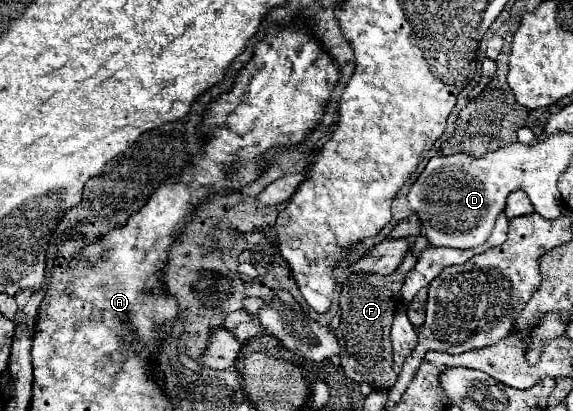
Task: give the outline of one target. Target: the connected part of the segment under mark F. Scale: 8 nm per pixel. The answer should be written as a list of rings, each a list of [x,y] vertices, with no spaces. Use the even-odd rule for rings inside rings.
[[[409,252],[403,264],[389,276],[381,274],[353,274],[341,290],[341,366],[347,378],[355,382],[365,382],[375,390],[393,388],[397,374],[393,372],[393,348],[391,348],[391,322],[401,301],[401,286],[407,272],[415,266],[415,258]],[[363,334],[363,336],[357,336]]]

